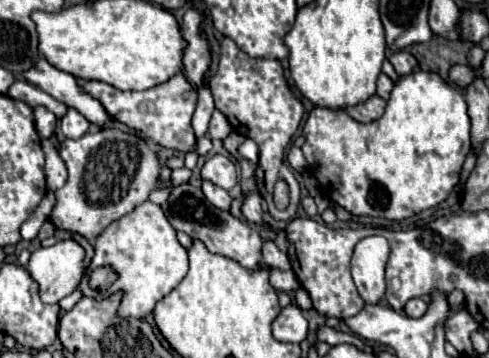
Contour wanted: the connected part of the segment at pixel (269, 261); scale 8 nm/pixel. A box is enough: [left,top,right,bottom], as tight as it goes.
[262,242,290,270]

